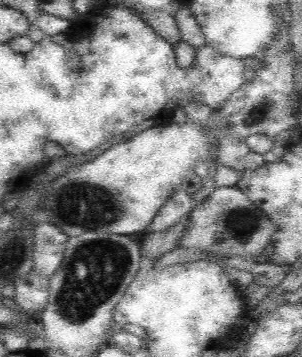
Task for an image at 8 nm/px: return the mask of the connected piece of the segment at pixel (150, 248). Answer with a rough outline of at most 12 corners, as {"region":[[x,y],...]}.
{"region":[[189,215],[141,239],[143,255],[153,261],[173,251],[185,237]]}

